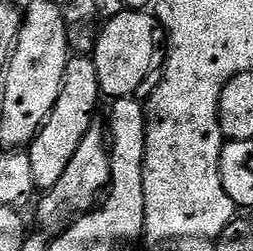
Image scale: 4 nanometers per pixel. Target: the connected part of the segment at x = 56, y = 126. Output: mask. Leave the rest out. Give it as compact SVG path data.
M70 54L67 69L63 69L63 85L59 89L59 97L51 113L45 118L45 124L37 130L37 136L30 141L27 148L34 185L38 192L51 190L63 177L67 165L71 165L71 157L75 157L75 149L79 149L87 129L91 129L95 122L96 115L93 114L101 102L103 96L92 54Z

